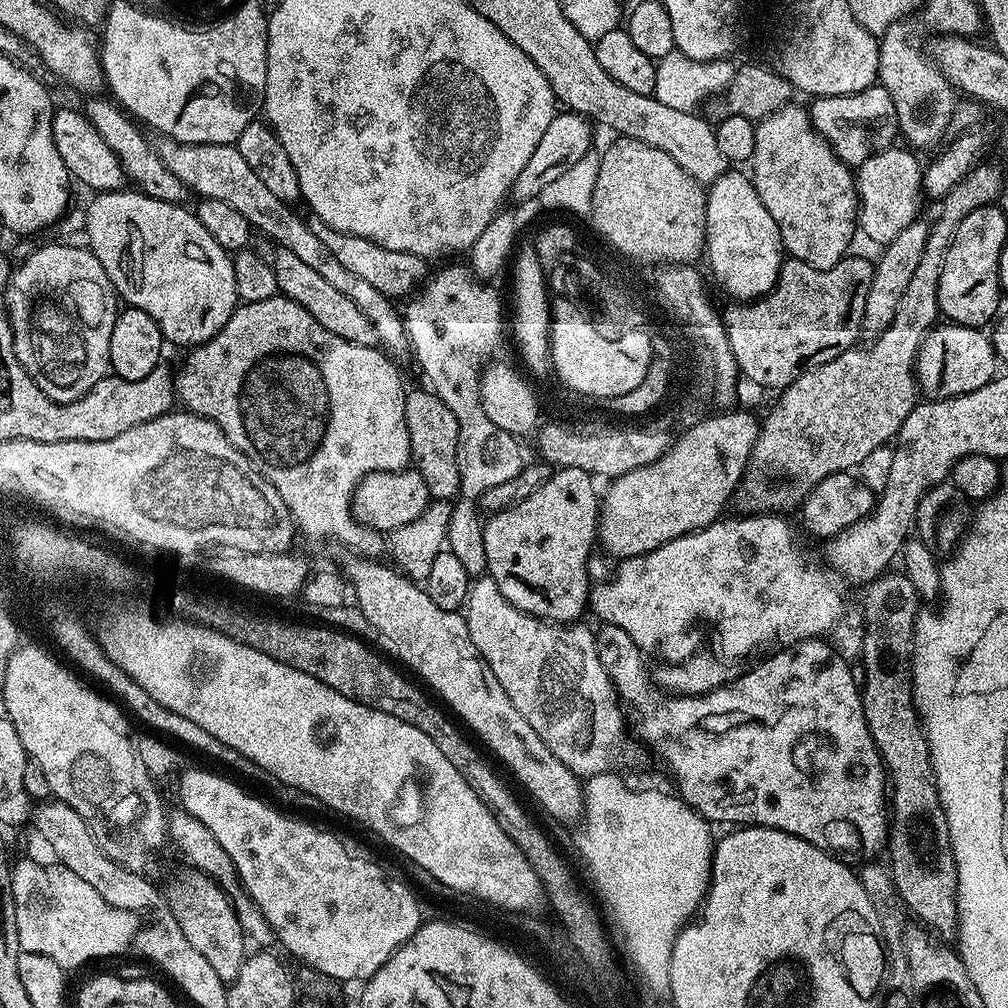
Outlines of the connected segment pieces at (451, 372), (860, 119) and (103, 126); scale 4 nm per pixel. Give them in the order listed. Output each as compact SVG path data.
M463 267L433 271L423 281L418 294L402 308L402 315L410 352L416 355L425 378L432 383L428 383L431 391L454 414L460 427L457 456L462 495L452 504L446 548L453 552L458 562L462 562L466 574L475 578L488 571L485 521L478 511L477 501L482 493L490 490L490 486L518 478L526 457L520 445L523 443L506 430L494 426L480 405L480 373L500 348L500 339L504 336L504 308L500 305L499 294L492 289L493 285L477 280L471 267Z
M873 86L860 93L838 97L817 96L811 101L812 127L826 138L835 150L836 157L849 166L858 166L874 154L893 147L897 143L900 123L894 110L894 102L885 88Z
M96 94L85 99L88 101L82 105L82 111L84 117L98 130L98 134L102 134L102 142L106 142L106 146L110 146L110 150L114 150L125 177L131 183L133 180L136 183L133 185L150 198L158 198L162 202L170 202L171 204L184 204L186 200L184 198L186 195L184 184L178 182L178 178L174 174L170 174L170 170L166 170L162 158L158 158L153 143L144 138L143 134L145 135L145 133L119 104L108 98L103 100L102 97L103 95Z

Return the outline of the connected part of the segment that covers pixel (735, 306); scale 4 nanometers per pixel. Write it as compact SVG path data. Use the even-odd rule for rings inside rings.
M849 254L844 259L838 261L834 266L829 268L815 268L801 260L791 258L785 259L784 264L780 268L780 276L774 285L765 296L759 296L757 300L747 302L732 302L729 303L728 309L723 309L724 327L728 329L728 338L732 341L732 350L736 353L736 359L739 367L742 369L742 376L748 380L753 380L760 388L776 388L775 390L783 390L791 386L810 368L817 368L826 362L834 362L834 358L838 358L838 354L846 354L846 350L857 347L859 336L862 336L862 325L864 322L864 311L866 310L866 298L870 290L870 282L874 278L875 263L870 259L867 260L864 256L855 256Z

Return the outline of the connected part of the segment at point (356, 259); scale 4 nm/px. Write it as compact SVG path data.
M312 216L307 223L310 230L318 234L326 250L330 250L334 258L338 258L341 266L346 266L346 270L351 270L356 277L363 278L365 282L370 282L370 286L374 286L374 290L378 290L383 296L407 297L415 293L421 281L429 275L430 268L424 265L427 264L425 257L415 256L402 250L386 250L386 246L378 246L378 242L370 242L370 238L358 238L358 234L346 234L342 230L334 230L326 226L326 222L322 222L322 218L317 216Z

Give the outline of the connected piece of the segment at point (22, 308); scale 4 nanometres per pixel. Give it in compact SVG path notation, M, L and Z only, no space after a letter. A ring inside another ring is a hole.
M44 244L34 249L17 268L15 265L11 269L6 295L16 361L28 371L32 381L50 399L68 404L86 395L96 382L109 375L110 333L114 331L118 297L106 270L102 270L102 262L98 262L96 255L87 247Z

